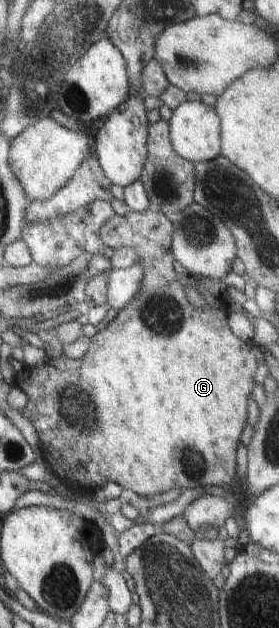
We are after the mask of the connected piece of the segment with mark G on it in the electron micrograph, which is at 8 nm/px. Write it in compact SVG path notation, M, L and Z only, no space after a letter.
M147 208L142 212L132 212L126 215L114 215L101 230L106 245L112 250L126 247L133 250L138 257L137 265L142 269L143 277L140 290L135 297L119 311L118 315L110 321L104 331L98 332L91 338L88 352L82 359L46 359L40 367L26 367L24 373L18 377L18 385L28 393L29 401L26 406L26 415L34 423L38 434L42 437L44 449L42 457L50 464L62 484L70 487L78 493L90 495L92 491L107 487L110 482L120 485L124 490L130 490L140 497L150 498L155 494L162 494L173 488L191 489L231 485L236 481L236 449L240 442L244 424L247 421L247 399L251 395L254 385L254 375L258 363L261 361L261 353L251 342L244 342L234 335L227 323L226 313L222 313L218 307L204 305L194 307L186 297L186 291L192 285L186 279L178 276L173 267L173 253L170 252L173 241L174 225L172 219L161 210Z

